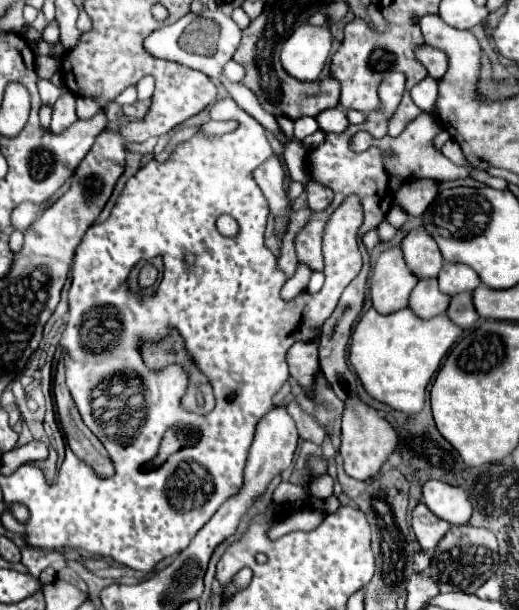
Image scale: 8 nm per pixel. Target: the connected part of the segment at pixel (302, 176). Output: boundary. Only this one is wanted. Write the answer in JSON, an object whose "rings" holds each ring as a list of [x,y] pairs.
{"rings":[[[290,142],[288,148],[284,150],[284,160],[286,160],[286,168],[290,174],[290,180],[300,182],[300,184],[308,184],[310,182],[310,172],[306,168],[306,160],[304,160],[304,148],[300,144]]]}

